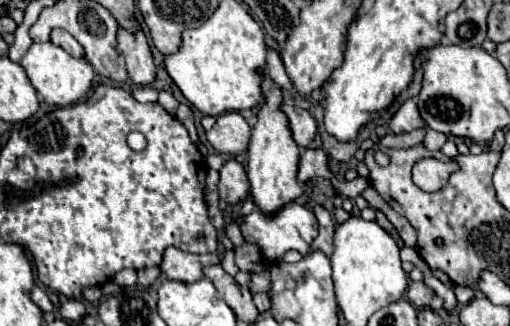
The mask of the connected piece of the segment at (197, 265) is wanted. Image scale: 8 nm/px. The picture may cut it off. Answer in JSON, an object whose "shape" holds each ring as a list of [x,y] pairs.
{"shape":[[[171,246],[163,254],[161,272],[169,280],[191,284],[203,278],[203,266],[209,266],[215,262],[219,262],[217,254],[189,254]]]}

